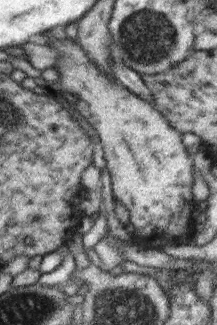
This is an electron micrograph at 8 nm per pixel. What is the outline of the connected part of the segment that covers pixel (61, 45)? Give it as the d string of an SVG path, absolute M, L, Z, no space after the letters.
M55 29L55 32L51 32L51 34L45 34L47 36L47 40L45 45L49 45L49 47L53 47L59 51L59 60L57 60L57 64L55 64L55 69L59 73L59 80L61 76L61 88L63 87L63 94L65 94L65 98L81 112L81 116L97 130L97 134L99 134L99 138L101 138L101 146L103 146L103 150L105 150L105 160L107 160L106 169L109 170L112 182L112 192L114 194L114 199L120 201L123 205L125 205L125 209L128 212L131 212L131 224L139 230L139 234L141 234L141 238L147 238L149 234L153 236L153 232L147 232L149 230L149 224L161 224L161 228L159 228L159 232L161 232L161 236L163 236L163 232L169 232L169 228L173 230L173 237L171 238L171 243L187 243L188 238L191 238L191 234L193 234L193 226L195 225L195 221L193 220L195 214L194 210L198 208L198 202L194 200L192 185L194 184L193 176L194 176L194 166L193 166L193 158L189 154L189 151L185 148L185 143L182 141L183 136L182 133L175 130L170 124L169 121L157 110L152 103L146 100L141 100L137 94L133 94L130 90L127 90L122 84L120 84L114 77L109 78L105 72L101 72L93 62L91 62L91 58L85 54L85 50L77 40L71 40L63 34L62 29Z

